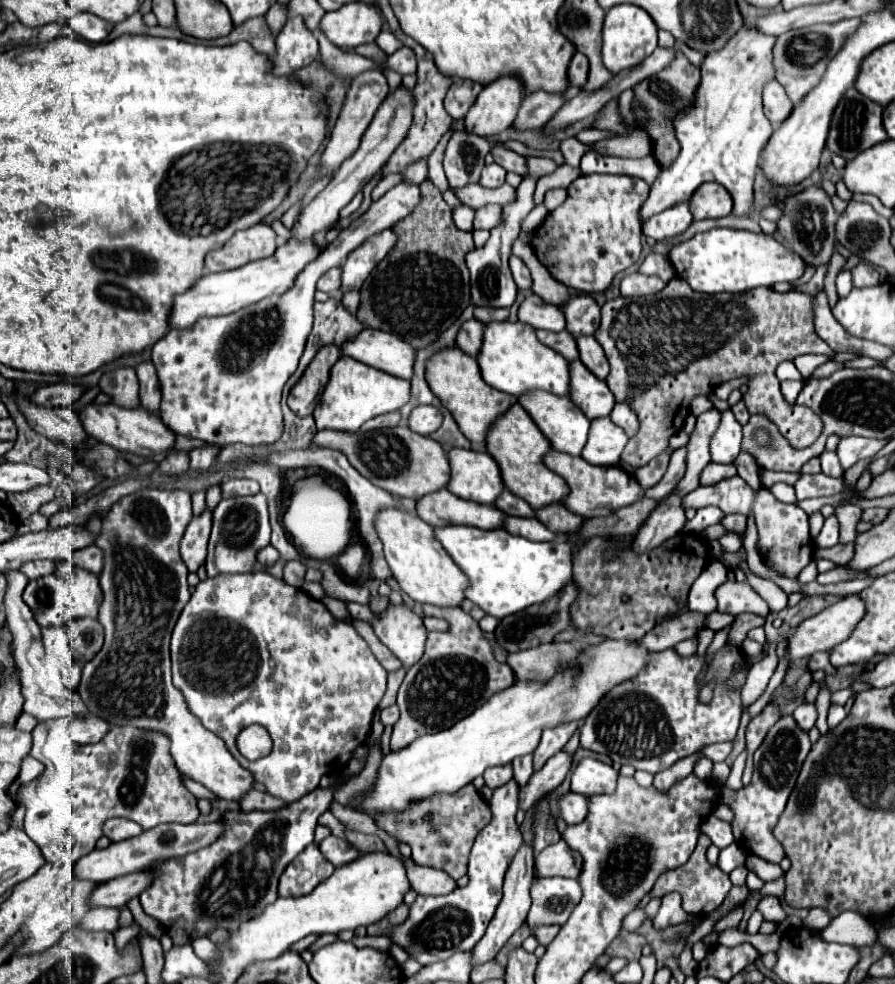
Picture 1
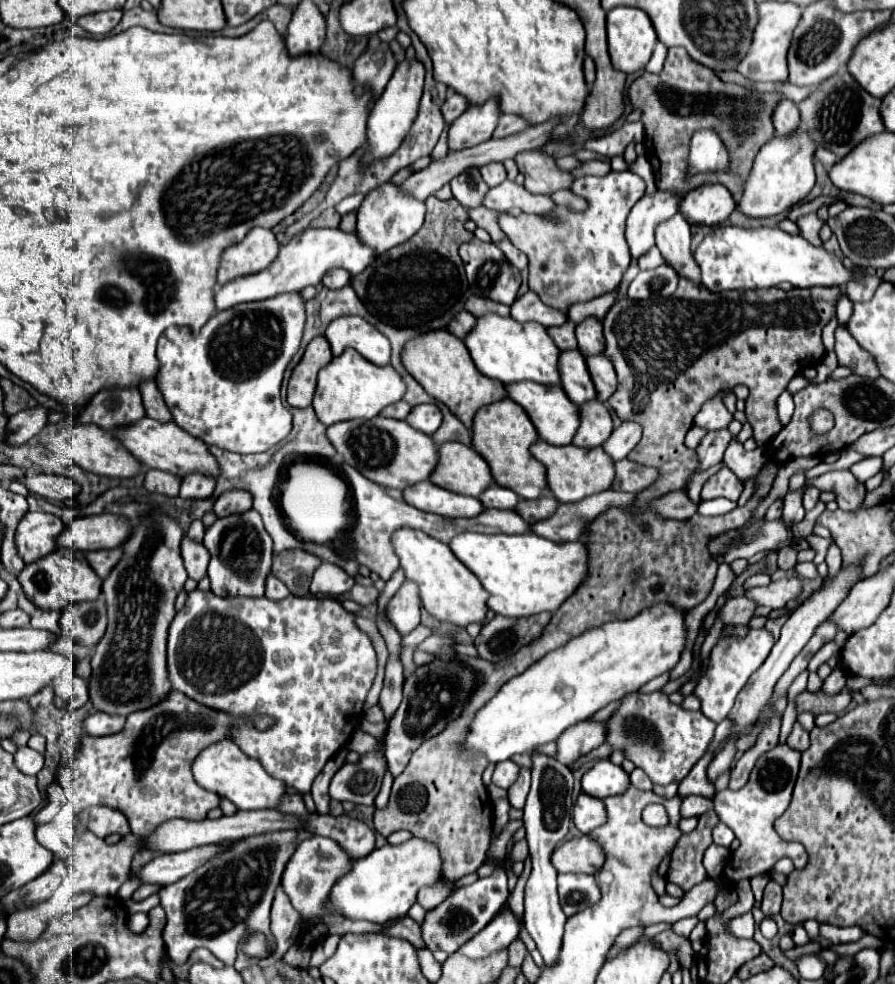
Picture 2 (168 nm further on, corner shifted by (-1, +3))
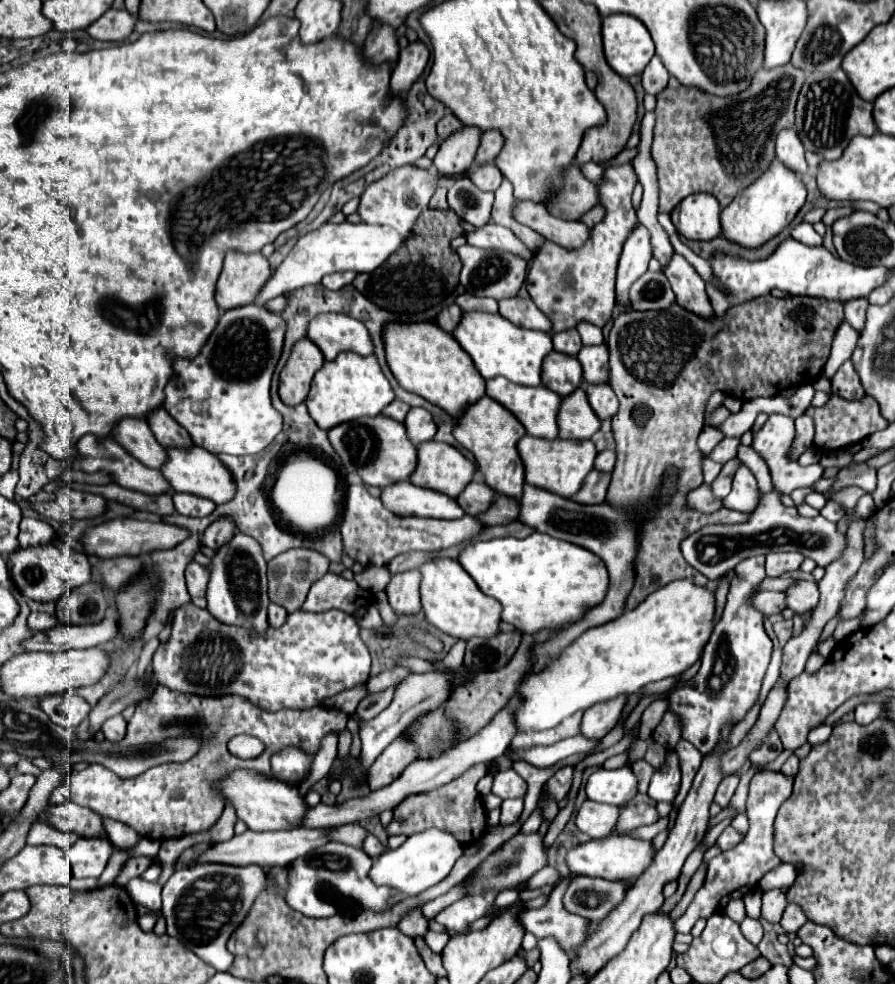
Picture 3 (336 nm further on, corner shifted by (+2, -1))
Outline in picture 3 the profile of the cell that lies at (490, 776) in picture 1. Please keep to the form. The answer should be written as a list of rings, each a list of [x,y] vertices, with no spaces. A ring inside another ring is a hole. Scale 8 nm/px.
[[[506,769],[506,771],[498,771],[494,775],[494,785],[492,785],[492,793],[498,795],[500,799],[514,799],[514,797],[522,797],[526,793],[526,781],[514,771],[514,769]]]

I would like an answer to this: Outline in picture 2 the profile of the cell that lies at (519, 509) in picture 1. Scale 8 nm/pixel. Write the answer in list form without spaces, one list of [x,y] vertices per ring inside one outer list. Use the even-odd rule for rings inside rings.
[[[491,483],[483,495],[479,495],[479,501],[483,503],[485,509],[513,509],[517,505],[517,495],[497,483]]]

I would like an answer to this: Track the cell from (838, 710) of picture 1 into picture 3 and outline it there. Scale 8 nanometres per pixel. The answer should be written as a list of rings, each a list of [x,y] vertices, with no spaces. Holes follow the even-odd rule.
[[[818,725],[816,729],[812,729],[812,731],[810,731],[808,741],[810,741],[810,745],[824,743],[824,741],[830,737],[830,733],[832,733],[832,727],[830,727],[830,725]]]

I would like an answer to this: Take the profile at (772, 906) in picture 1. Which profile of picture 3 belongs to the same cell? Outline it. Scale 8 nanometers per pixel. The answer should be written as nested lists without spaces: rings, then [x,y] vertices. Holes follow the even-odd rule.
[[[770,889],[770,891],[762,893],[762,917],[768,923],[778,923],[786,905],[788,905],[788,901],[786,901],[784,891]]]

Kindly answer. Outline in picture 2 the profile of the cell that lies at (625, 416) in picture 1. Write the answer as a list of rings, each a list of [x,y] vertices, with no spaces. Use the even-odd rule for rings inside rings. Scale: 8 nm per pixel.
[[[621,423],[619,429],[615,429],[611,433],[611,437],[603,443],[603,449],[611,455],[613,461],[625,459],[629,455],[629,451],[639,443],[641,437],[641,429],[635,423]]]

